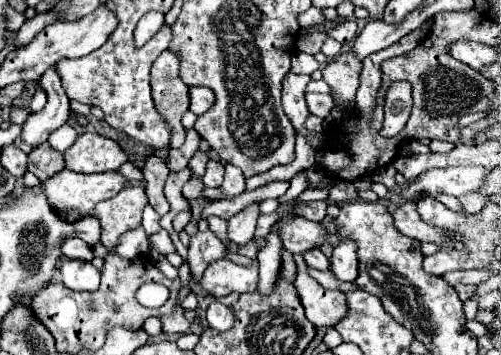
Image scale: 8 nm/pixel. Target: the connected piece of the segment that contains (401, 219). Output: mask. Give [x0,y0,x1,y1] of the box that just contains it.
[392,201,462,244]

